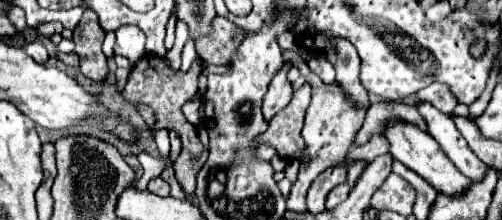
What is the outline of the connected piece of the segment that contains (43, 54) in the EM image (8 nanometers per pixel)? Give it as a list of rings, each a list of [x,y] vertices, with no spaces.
[[[30,41],[26,47],[24,47],[24,51],[36,61],[36,63],[46,63],[48,61],[48,49],[40,43],[40,41]]]

